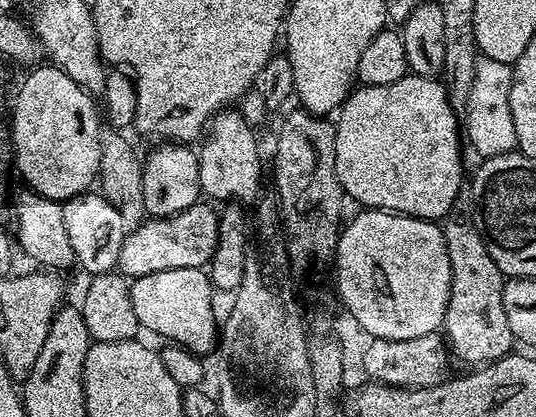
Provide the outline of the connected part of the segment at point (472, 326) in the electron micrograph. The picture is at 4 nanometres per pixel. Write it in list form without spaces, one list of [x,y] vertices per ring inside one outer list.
[[[463,189],[453,202],[442,224],[448,260],[451,261],[451,293],[445,310],[443,338],[452,358],[476,369],[493,363],[514,350],[515,340],[504,312],[506,276],[487,251],[476,223],[472,194]]]

